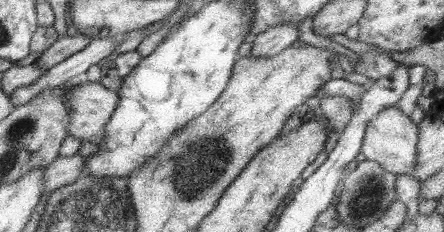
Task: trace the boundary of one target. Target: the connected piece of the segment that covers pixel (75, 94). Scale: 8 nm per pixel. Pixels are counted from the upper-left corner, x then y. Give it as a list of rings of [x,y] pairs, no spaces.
[[[85,80],[79,85],[73,86],[67,92],[67,105],[69,106],[67,131],[70,136],[79,138],[81,141],[90,141],[96,144],[106,135],[106,124],[111,119],[115,108],[118,106],[119,95],[117,92],[110,91],[98,82]]]

